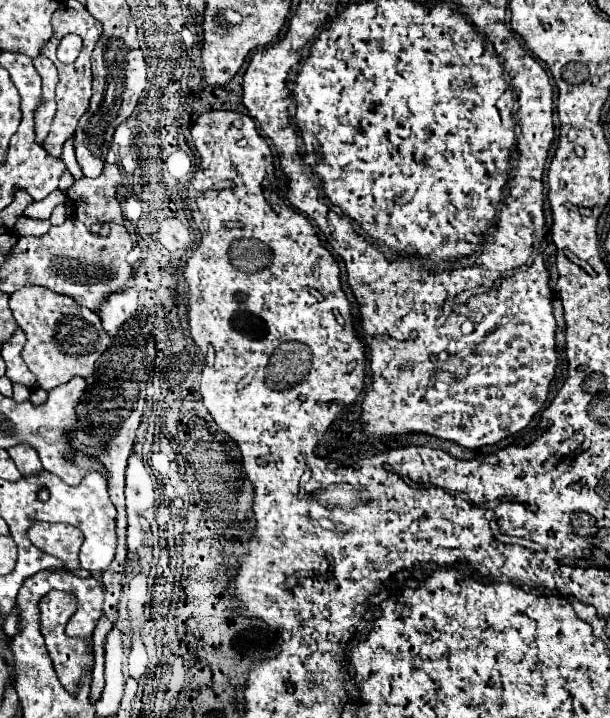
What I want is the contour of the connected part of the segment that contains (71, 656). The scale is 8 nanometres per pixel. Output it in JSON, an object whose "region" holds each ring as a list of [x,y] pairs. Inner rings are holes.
{"region":[[[50,590],[42,600],[40,600],[40,632],[46,640],[48,656],[54,662],[56,674],[60,684],[70,692],[76,694],[76,684],[80,684],[80,678],[92,670],[94,666],[94,652],[92,644],[84,642],[84,638],[70,638],[66,636],[66,624],[76,612],[76,596],[72,592],[60,592],[60,590]]]}

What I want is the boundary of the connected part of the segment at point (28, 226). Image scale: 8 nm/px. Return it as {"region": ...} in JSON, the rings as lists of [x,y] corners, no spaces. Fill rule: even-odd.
{"region":[[[20,216],[14,226],[14,232],[18,236],[44,236],[50,230],[50,226],[52,224],[48,220],[30,220],[26,216]]]}

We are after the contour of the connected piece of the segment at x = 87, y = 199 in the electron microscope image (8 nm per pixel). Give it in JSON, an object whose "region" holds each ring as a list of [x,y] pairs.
{"region":[[[104,164],[104,170],[98,178],[82,178],[72,184],[68,198],[74,204],[74,216],[86,228],[106,222],[124,224],[122,208],[116,198],[120,178],[118,164]]]}

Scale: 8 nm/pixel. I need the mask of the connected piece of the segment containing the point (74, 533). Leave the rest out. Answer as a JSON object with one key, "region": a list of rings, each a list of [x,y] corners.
{"region":[[[36,522],[32,530],[28,530],[28,538],[36,548],[64,560],[68,570],[78,568],[78,550],[84,542],[84,536],[80,530],[76,530],[76,526]]]}

